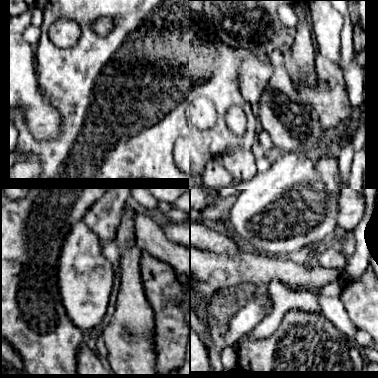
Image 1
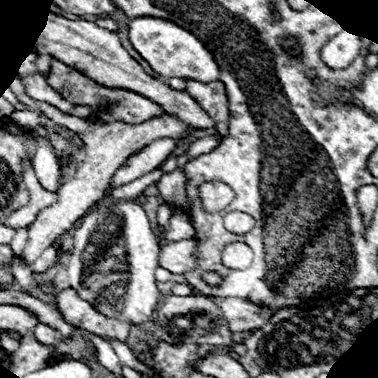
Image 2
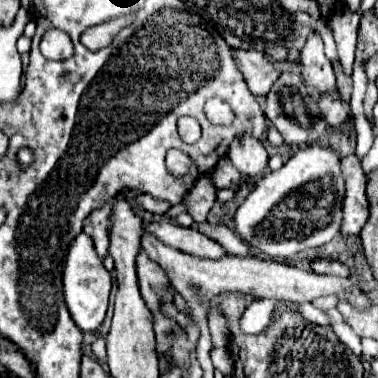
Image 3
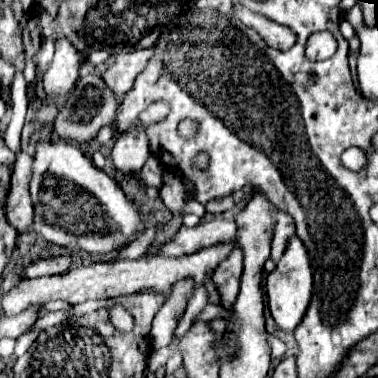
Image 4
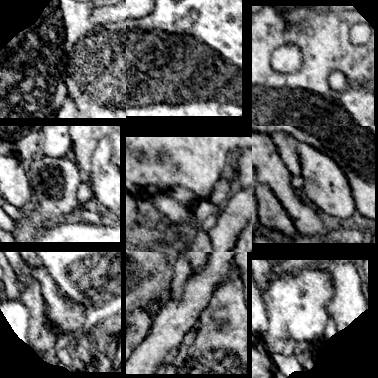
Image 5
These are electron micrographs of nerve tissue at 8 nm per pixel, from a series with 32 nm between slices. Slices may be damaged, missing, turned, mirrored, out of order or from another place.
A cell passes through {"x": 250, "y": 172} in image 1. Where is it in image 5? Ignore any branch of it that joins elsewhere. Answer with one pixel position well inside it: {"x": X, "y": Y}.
{"x": 110, "y": 186}

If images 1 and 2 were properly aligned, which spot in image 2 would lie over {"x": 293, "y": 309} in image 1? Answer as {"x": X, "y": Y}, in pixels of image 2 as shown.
{"x": 26, "y": 200}

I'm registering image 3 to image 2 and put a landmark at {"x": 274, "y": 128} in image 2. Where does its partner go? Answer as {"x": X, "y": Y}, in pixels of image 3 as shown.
{"x": 91, "y": 154}

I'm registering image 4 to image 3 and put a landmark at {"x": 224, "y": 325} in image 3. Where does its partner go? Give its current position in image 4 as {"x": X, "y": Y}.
{"x": 153, "y": 325}

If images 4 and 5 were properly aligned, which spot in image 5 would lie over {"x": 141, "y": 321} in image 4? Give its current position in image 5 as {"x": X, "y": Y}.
{"x": 238, "y": 314}

